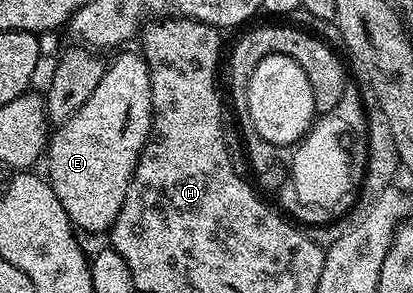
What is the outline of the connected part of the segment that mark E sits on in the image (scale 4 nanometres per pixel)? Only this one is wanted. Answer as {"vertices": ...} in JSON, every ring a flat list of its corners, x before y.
{"vertices":[[137,50,126,51,109,60,100,85,68,122,49,136,50,187,60,197,79,232,109,232,126,200,128,185,134,176,138,158,154,121,152,85,146,60]]}

